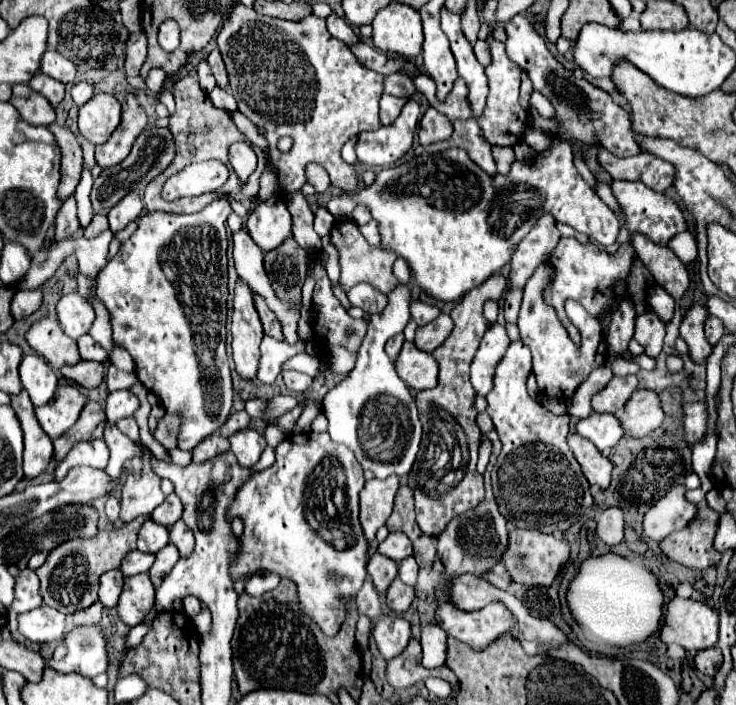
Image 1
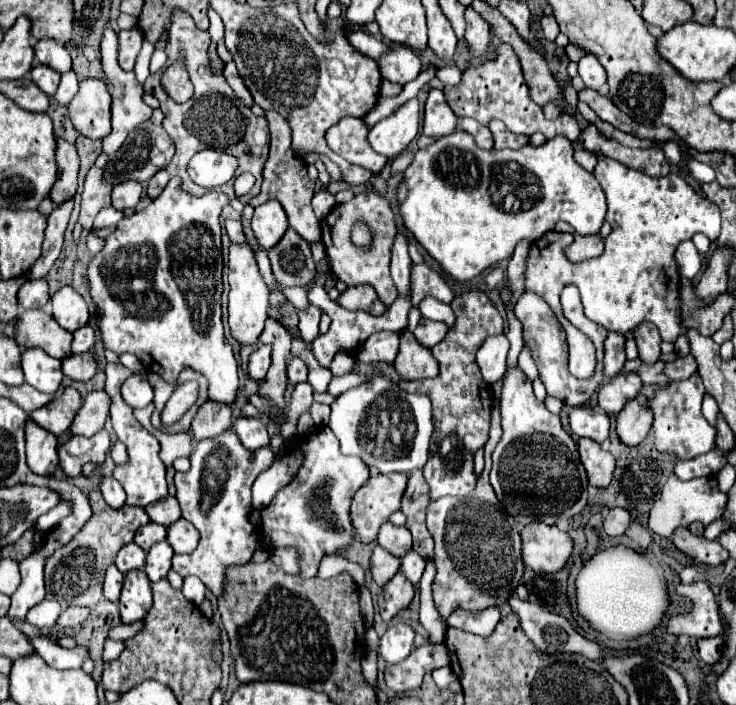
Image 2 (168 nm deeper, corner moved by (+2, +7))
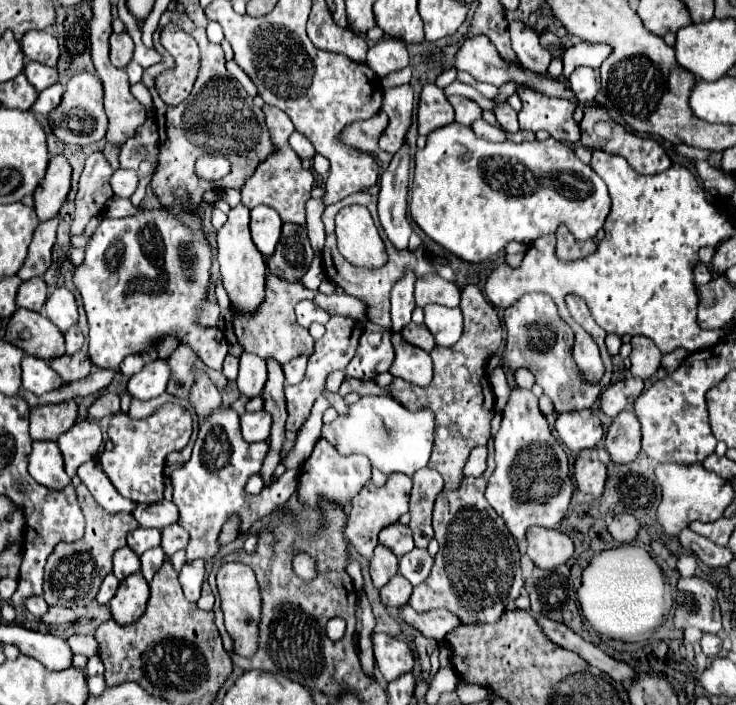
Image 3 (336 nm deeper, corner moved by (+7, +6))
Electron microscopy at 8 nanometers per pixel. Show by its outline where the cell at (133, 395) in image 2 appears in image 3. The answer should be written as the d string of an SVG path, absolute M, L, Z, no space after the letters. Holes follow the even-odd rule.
M157 358L153 362L145 364L141 372L131 376L127 390L133 398L151 400L165 392L169 378L171 378L171 368L167 364L167 358Z

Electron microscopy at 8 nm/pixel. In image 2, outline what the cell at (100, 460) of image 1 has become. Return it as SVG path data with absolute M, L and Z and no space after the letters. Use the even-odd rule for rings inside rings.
M100 431L94 437L80 437L72 435L60 449L60 467L68 477L78 477L84 463L102 463L110 449L110 435L108 431Z

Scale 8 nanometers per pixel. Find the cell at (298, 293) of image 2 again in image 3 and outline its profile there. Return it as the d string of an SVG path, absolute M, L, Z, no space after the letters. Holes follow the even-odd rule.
M237 204L229 210L229 220L217 232L217 250L219 250L219 264L225 290L229 294L231 306L243 310L255 310L265 298L265 272L267 266L263 262L261 252L255 248L251 234L249 234L249 208Z

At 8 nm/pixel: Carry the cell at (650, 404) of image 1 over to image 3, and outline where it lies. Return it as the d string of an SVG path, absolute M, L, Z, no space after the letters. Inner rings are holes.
M623 410L611 422L605 446L615 464L627 464L637 458L641 450L641 426L633 410Z

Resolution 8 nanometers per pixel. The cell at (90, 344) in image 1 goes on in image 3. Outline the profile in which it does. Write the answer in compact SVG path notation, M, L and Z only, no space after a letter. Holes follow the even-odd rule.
M75 324L65 332L65 348L69 354L75 354L81 350L81 346L83 346L83 334L81 328Z

